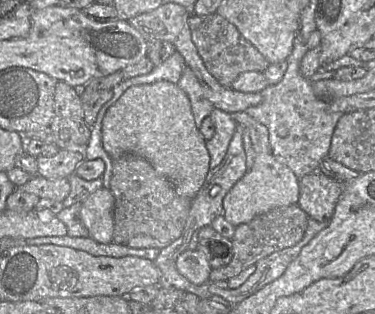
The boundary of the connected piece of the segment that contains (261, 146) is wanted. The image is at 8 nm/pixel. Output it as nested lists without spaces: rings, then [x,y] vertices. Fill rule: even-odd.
[[[245,111],[230,113],[237,125],[243,128],[255,129],[258,140],[255,145],[256,157],[251,169],[236,182],[223,199],[223,216],[233,226],[248,223],[256,216],[275,208],[298,203],[299,179],[286,165],[278,162],[271,152],[268,140],[268,129]]]

